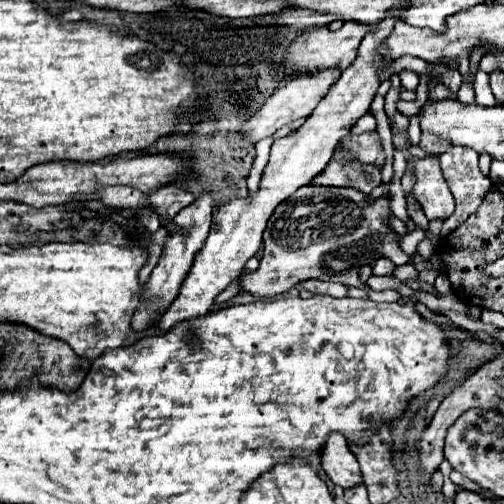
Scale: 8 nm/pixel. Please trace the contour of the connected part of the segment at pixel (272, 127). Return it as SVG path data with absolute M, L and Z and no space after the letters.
M323 70L323 72L317 72L317 74L311 74L311 76L297 76L297 78L291 78L287 80L281 88L277 88L265 102L259 110L255 110L251 114L251 118L243 120L243 128L239 132L239 136L251 144L257 144L259 140L263 138L269 138L273 136L279 128L291 124L293 120L297 118L305 118L309 116L315 106L319 104L319 100L327 94L327 88L331 88L331 84L339 78L339 74L335 70Z

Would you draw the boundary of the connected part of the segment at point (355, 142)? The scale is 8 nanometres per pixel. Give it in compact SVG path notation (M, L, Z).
M365 132L361 136L347 136L347 140L343 140L341 144L357 160L363 160L367 164L379 164L379 166L383 166L385 162L385 152L381 148L381 138L377 132Z

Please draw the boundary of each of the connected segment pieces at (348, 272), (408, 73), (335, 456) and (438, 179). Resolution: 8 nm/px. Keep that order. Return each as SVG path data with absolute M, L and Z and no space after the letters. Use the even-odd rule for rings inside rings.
M313 184L301 186L291 198L287 198L283 204L279 204L279 208L275 208L263 232L263 244L277 242L283 244L283 248L299 248L299 250L287 252L287 258L283 262L275 262L279 264L277 268L269 266L267 270L263 270L263 274L261 268L257 268L255 274L245 274L241 278L241 288L253 296L265 298L287 292L297 282L307 278L331 280L341 282L345 286L363 288L363 284L359 282L361 266L373 264L379 256L391 258L395 264L409 262L409 256L405 256L397 244L399 234L387 224L391 218L393 212L389 206L389 196L379 196L377 200L371 200L369 194L363 194L355 188L349 190Z
M401 70L399 78L401 78L401 86L405 90L415 90L419 86L419 76L413 70Z
M339 432L329 434L321 450L321 466L327 472L327 476L333 480L333 484L341 488L351 488L363 482L357 458L349 450L345 436Z
M427 156L423 160L415 158L415 174L417 174L417 184L413 188L413 194L421 204L427 220L433 222L451 216L455 204L451 200L447 182L443 180L437 158L433 156Z

